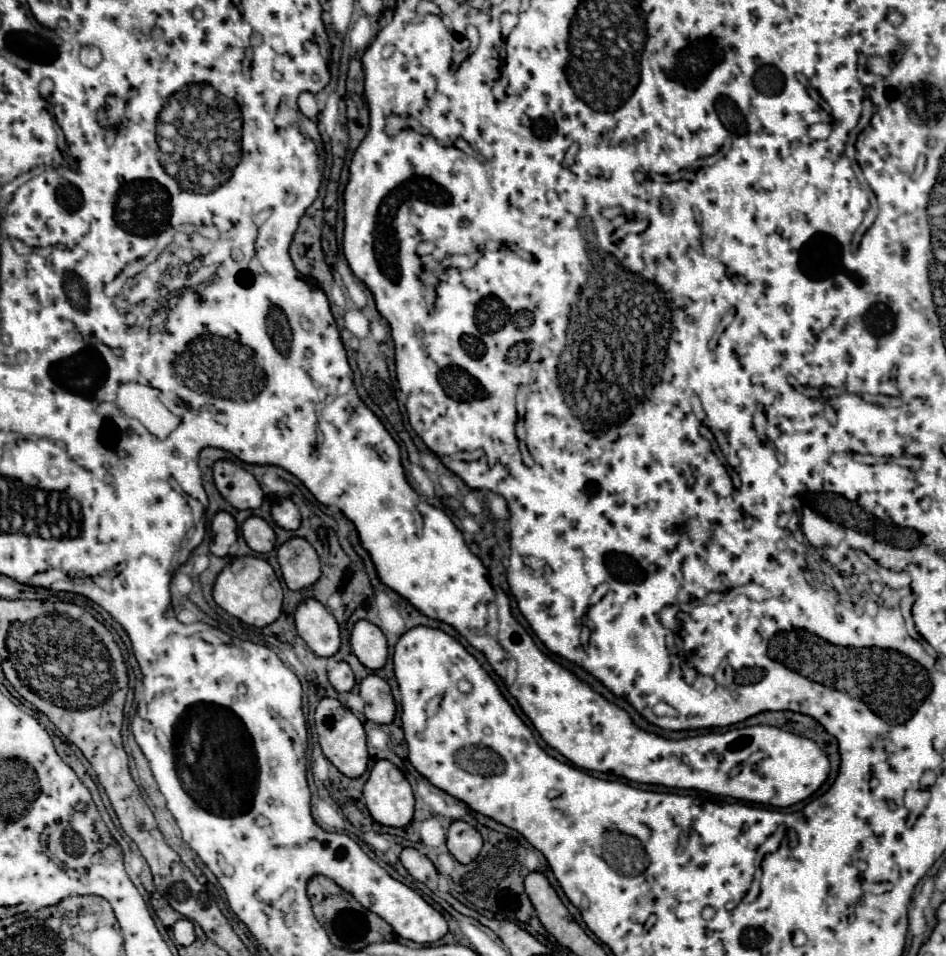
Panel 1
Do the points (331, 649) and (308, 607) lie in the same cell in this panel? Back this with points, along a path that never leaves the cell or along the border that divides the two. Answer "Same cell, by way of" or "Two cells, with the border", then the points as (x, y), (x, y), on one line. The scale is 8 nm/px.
Same cell, by way of (314, 632)

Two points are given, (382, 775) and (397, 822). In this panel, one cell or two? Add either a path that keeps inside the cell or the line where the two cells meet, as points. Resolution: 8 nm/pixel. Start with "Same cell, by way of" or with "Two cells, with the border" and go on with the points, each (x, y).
Same cell, by way of (386, 799)

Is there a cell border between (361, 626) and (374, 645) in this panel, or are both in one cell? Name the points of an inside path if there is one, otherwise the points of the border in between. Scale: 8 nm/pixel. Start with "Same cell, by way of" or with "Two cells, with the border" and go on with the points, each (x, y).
Same cell, by way of (365, 638)

